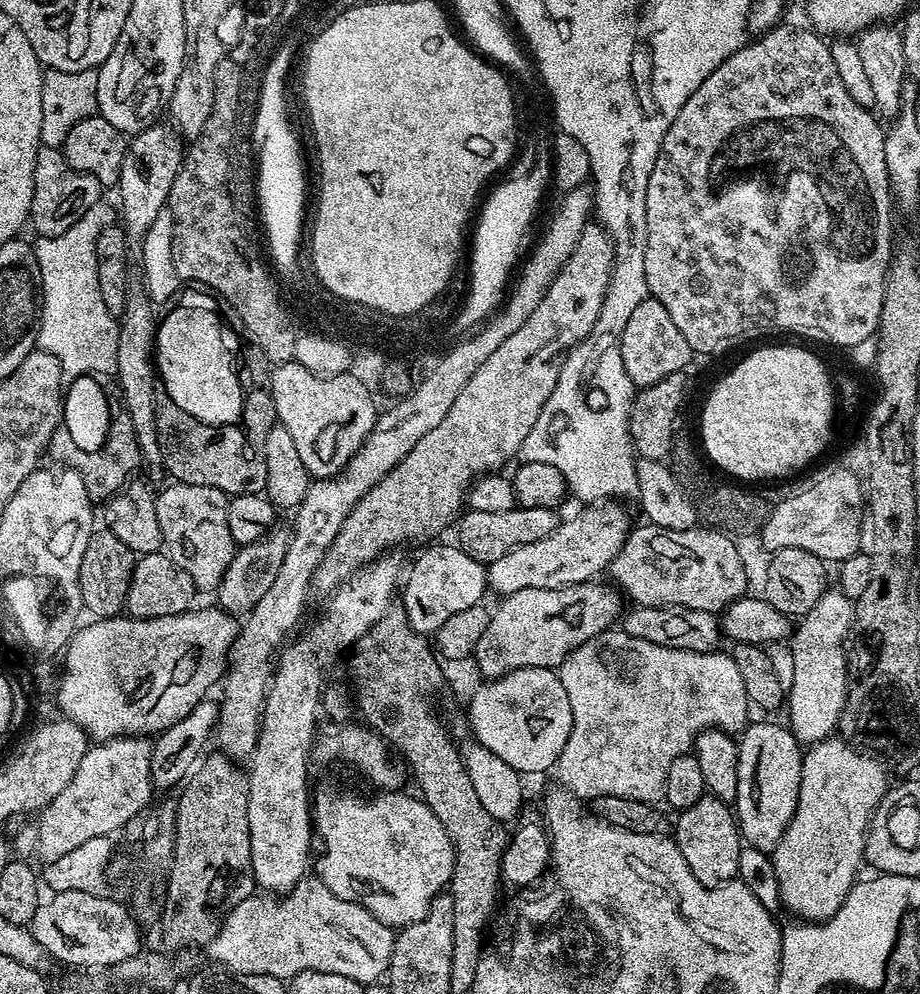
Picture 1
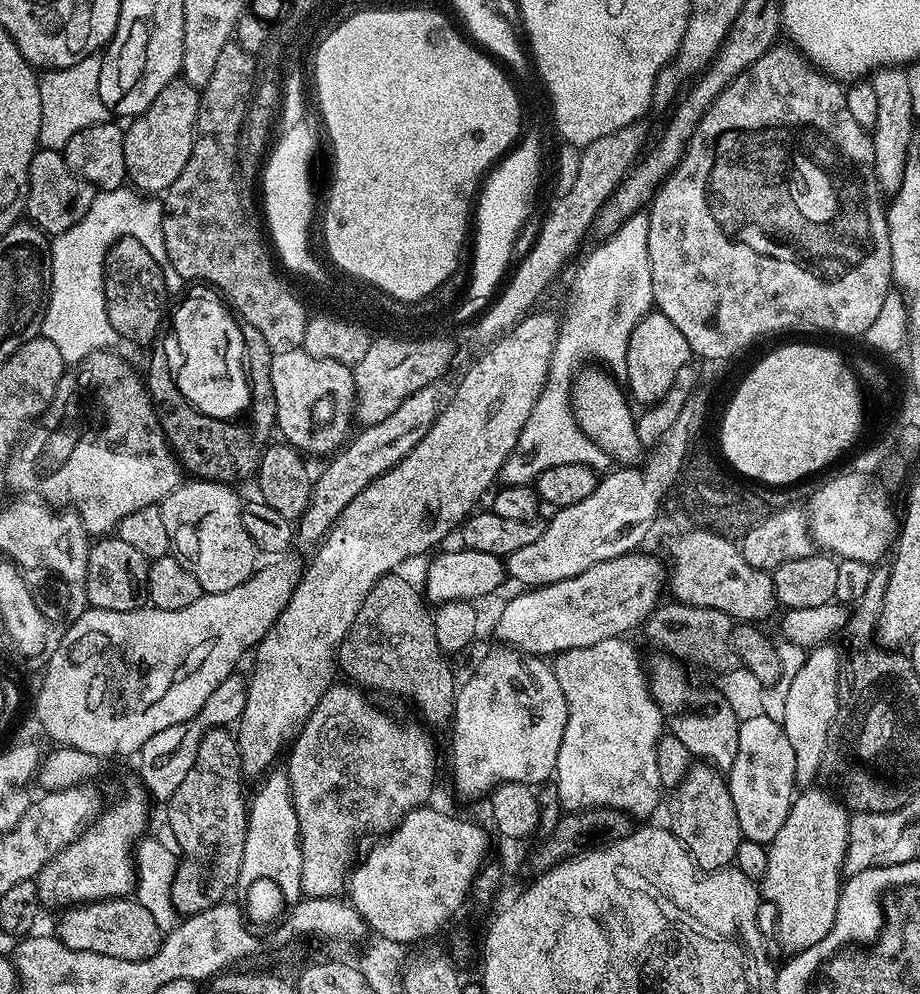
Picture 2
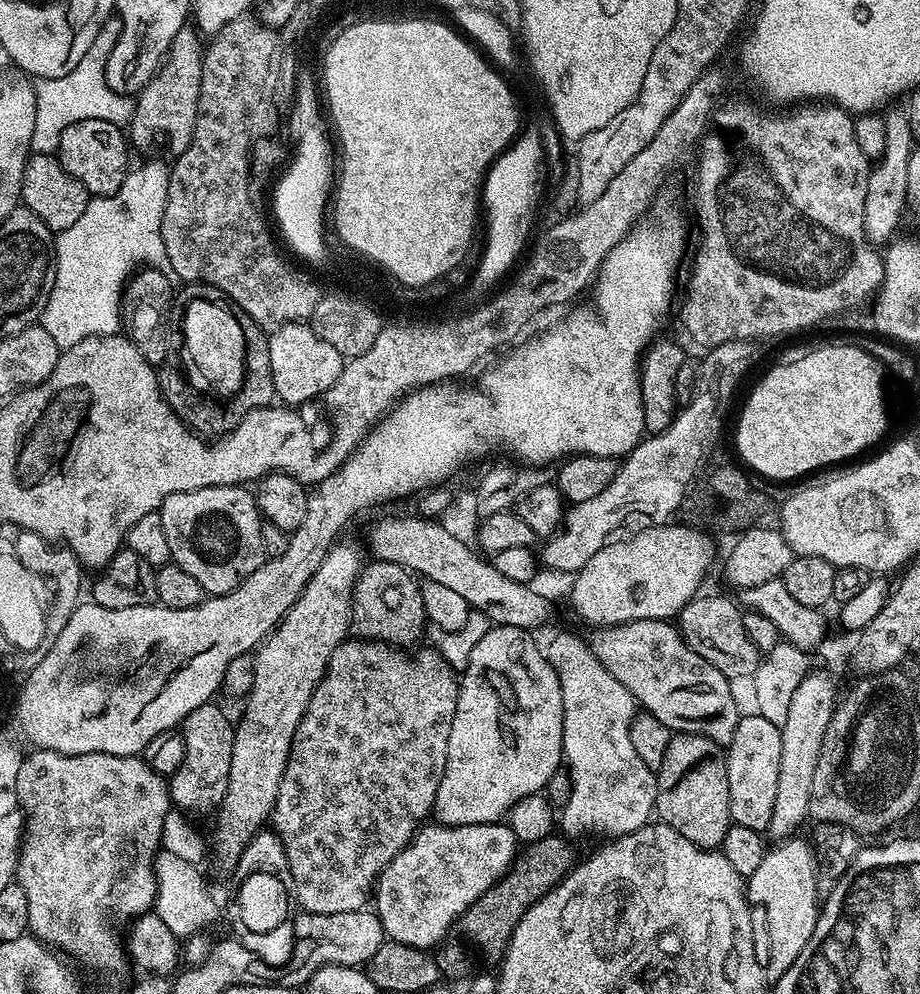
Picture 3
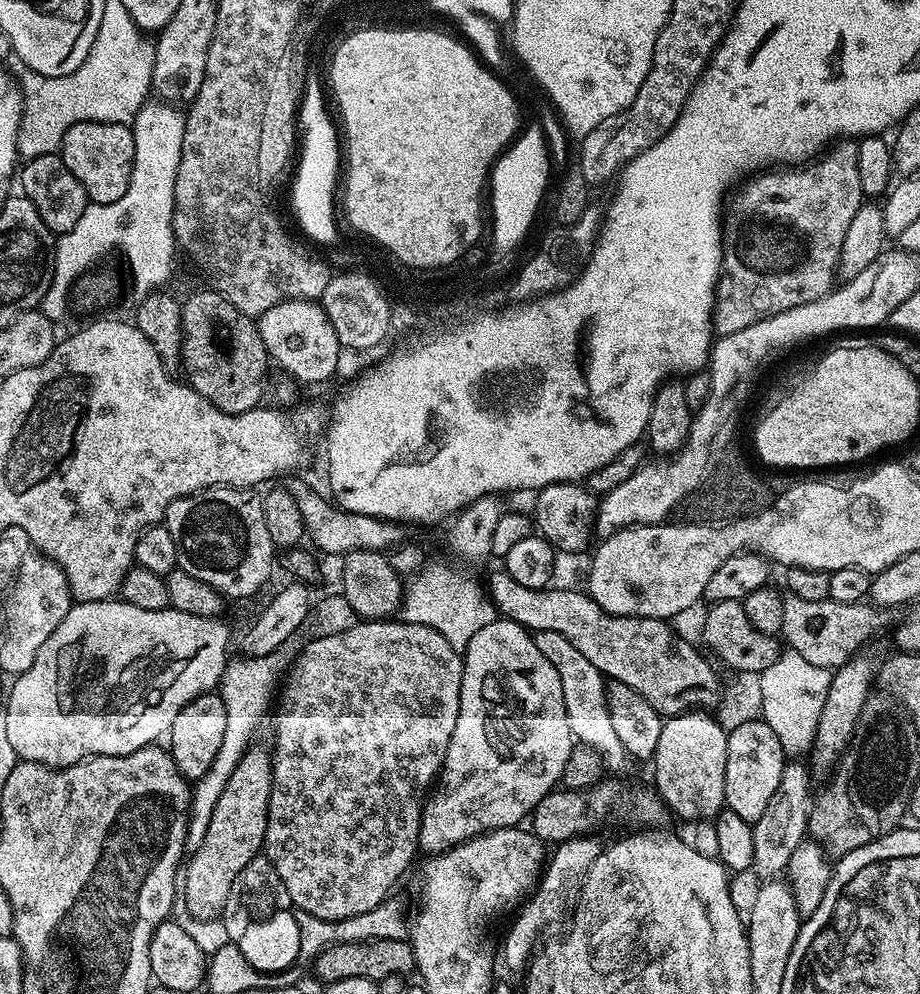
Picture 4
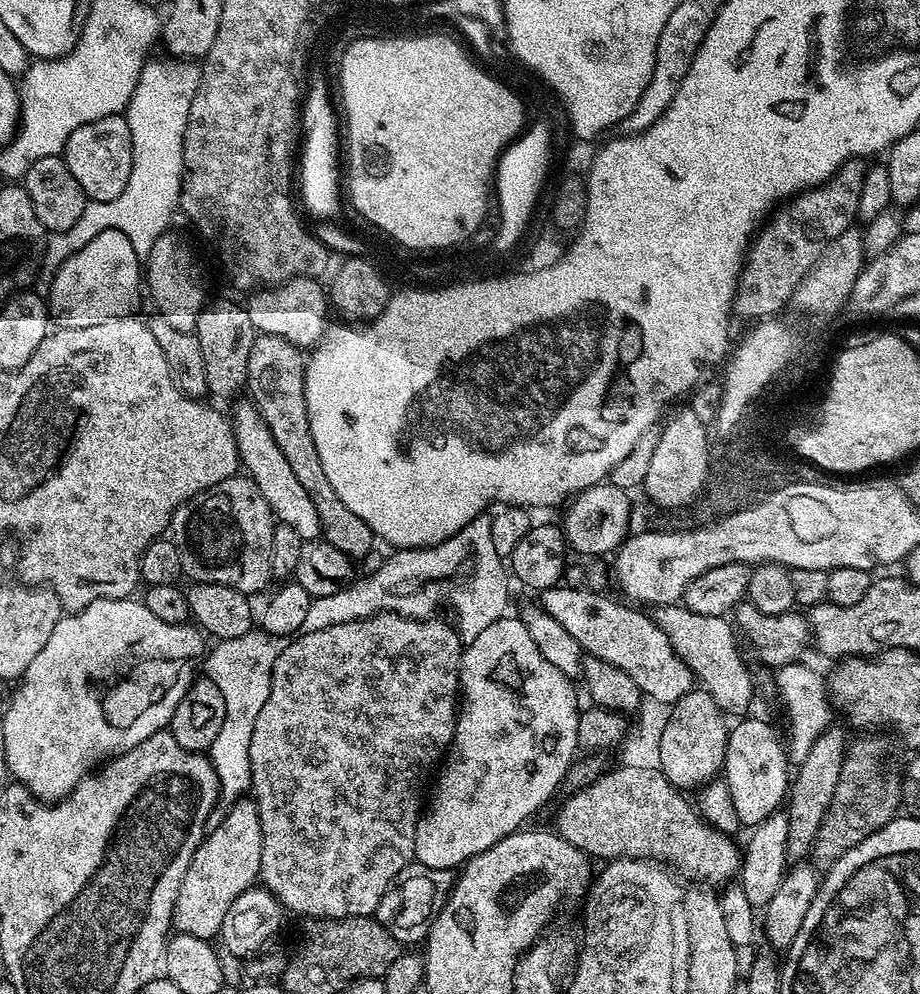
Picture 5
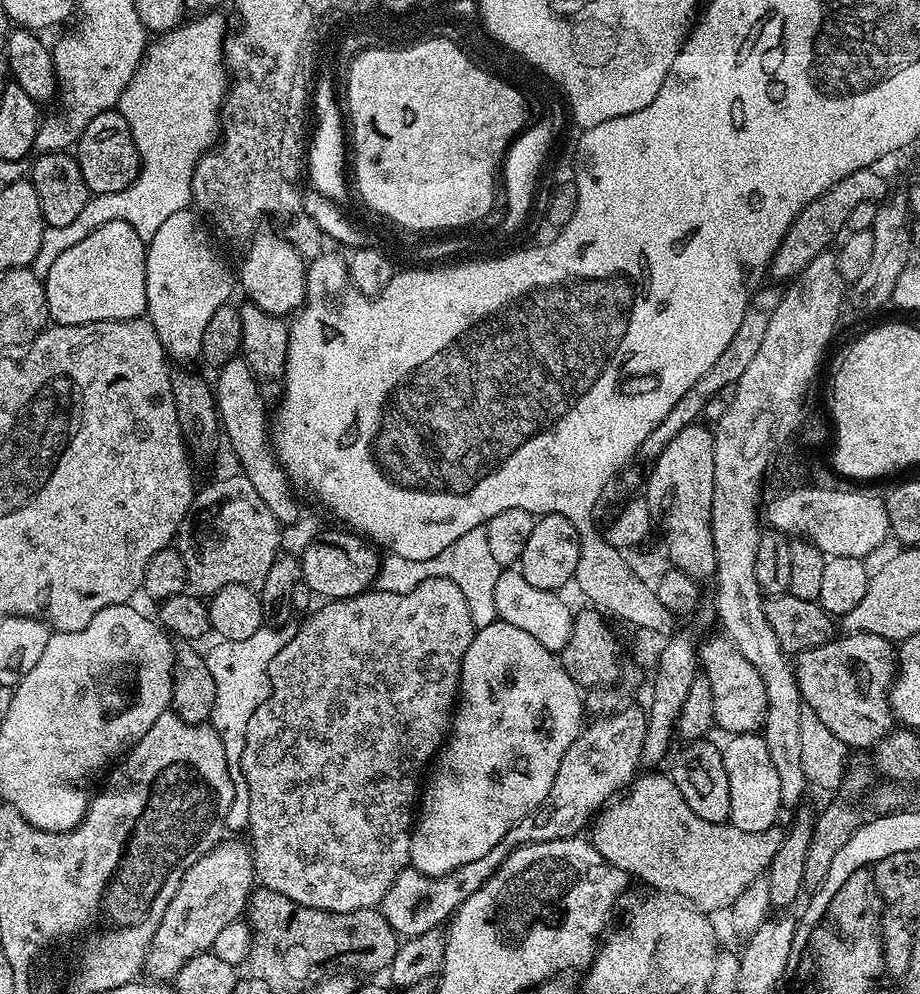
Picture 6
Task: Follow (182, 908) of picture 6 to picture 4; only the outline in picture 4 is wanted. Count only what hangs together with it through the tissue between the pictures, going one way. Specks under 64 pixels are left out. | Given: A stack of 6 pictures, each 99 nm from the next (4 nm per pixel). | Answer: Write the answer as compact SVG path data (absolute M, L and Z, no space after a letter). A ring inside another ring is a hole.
M259 742L245 750L237 769L213 806L210 824L200 844L187 857L186 880L182 882L182 904L194 919L214 920L223 913L240 875L255 856L261 855L272 793L272 753Z

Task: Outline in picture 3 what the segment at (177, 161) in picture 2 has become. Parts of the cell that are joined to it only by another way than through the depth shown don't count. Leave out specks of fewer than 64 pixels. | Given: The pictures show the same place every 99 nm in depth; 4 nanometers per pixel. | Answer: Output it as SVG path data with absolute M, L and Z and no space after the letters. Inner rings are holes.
M185 26L178 30L170 50L160 63L160 69L150 78L150 82L135 97L132 110L132 123L126 132L133 149L152 148L165 140L172 154L179 154L190 146L194 126L198 118L198 94L202 90L202 62L204 48L197 29Z

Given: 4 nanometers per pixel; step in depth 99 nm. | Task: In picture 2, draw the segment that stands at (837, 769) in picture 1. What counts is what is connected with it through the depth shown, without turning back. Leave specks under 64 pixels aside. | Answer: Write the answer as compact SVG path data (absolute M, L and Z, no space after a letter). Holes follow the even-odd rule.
M820 786L805 787L792 801L790 814L786 814L786 822L782 822L782 830L778 830L778 835L766 848L762 896L776 907L776 936L788 954L822 942L834 926L848 845L850 812L833 796L827 796Z

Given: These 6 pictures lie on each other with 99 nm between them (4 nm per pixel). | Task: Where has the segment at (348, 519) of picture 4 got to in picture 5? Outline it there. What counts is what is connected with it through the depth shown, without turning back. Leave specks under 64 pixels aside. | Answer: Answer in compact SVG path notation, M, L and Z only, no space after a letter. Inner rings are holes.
M251 402L238 405L230 412L230 419L243 471L254 482L254 486L262 490L262 498L266 498L273 517L279 523L291 526L298 533L298 538L305 541L321 539L318 510L315 509L310 494L306 494L306 489L298 482L290 462L286 462L282 450L278 450L274 434L270 434L270 426L266 426L256 405Z

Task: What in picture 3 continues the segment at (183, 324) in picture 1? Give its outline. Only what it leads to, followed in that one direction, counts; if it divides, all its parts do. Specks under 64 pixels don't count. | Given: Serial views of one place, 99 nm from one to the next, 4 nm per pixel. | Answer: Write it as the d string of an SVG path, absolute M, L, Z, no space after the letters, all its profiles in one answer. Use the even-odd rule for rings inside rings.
M212 299L192 300L182 315L184 325L181 326L180 332L184 335L184 364L188 367L186 380L193 389L201 393L217 392L218 395L224 396L223 398L231 398L244 383L244 328L239 325L239 315L227 303Z

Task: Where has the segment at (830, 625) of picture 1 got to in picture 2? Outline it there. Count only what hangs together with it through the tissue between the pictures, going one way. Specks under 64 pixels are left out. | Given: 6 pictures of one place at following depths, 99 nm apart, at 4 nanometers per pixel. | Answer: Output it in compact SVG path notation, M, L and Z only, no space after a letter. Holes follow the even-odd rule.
M835 643L819 644L811 649L786 694L783 726L786 730L786 738L790 738L790 747L794 749L797 785L815 785L816 775L821 775L826 738L830 734L830 726L836 716L841 659L841 653Z

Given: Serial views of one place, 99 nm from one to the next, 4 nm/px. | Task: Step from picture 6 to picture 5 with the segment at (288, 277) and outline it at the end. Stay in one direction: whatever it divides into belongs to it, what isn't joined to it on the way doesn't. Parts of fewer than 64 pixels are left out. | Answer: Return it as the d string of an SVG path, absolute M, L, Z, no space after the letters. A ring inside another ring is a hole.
M295 276L285 284L253 291L247 297L246 307L256 332L286 338L286 342L301 350L315 348L330 327L330 296L325 285L323 288L320 283L319 279L310 276Z

